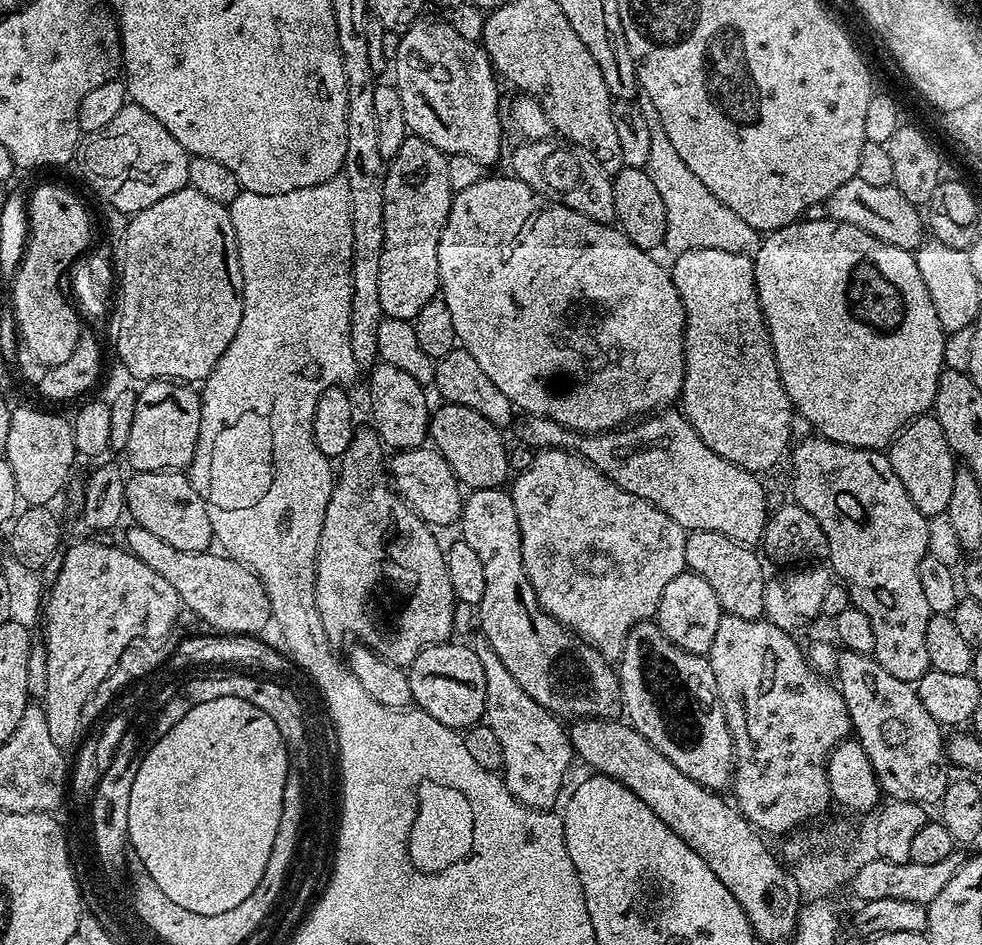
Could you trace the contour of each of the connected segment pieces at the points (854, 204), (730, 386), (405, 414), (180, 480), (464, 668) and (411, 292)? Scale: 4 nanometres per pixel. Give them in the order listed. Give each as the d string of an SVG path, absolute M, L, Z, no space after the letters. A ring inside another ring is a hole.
M856 175L852 180L842 182L842 186L838 186L838 190L828 196L826 205L829 217L839 224L858 226L899 248L916 250L926 239L926 224L921 209L902 198L894 186L869 186Z
M695 248L675 259L670 271L684 301L686 321L682 411L714 454L761 474L789 451L794 409L780 377L772 332L760 304L753 257Z
M380 362L371 369L368 384L372 387L374 431L389 449L407 450L421 447L430 436L430 407L425 385L419 384L406 370Z
M183 471L129 475L126 480L126 508L135 523L150 530L150 534L157 538L162 538L162 542L174 546L174 550L207 552L213 547L210 514L198 490L194 490L191 479Z
M431 644L428 648L423 648L414 658L412 664L407 665L408 681L410 682L410 692L412 694L412 704L417 709L430 718L442 722L442 726L455 728L457 730L467 730L483 721L486 716L488 699L486 698L486 674L482 662L478 660L475 647L467 648L464 644Z
M410 134L384 174L384 245L378 266L378 302L387 319L415 321L418 310L437 299L438 246L453 195L448 156Z

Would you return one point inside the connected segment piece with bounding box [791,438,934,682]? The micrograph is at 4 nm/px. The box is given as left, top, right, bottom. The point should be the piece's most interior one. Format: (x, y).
(877, 538)

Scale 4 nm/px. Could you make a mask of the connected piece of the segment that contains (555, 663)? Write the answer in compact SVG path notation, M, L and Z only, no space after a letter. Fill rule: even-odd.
M503 487L478 488L469 491L464 503L462 538L474 546L478 559L482 562L482 570L486 570L486 594L478 605L480 612L480 628L484 631L483 639L502 658L502 666L514 674L518 686L534 698L542 707L561 717L567 718L612 718L622 708L620 678L615 667L610 665L609 657L594 644L579 635L565 629L560 621L544 611L532 582L528 579L528 571L524 568L524 548L521 544L520 522L512 505L511 491Z

